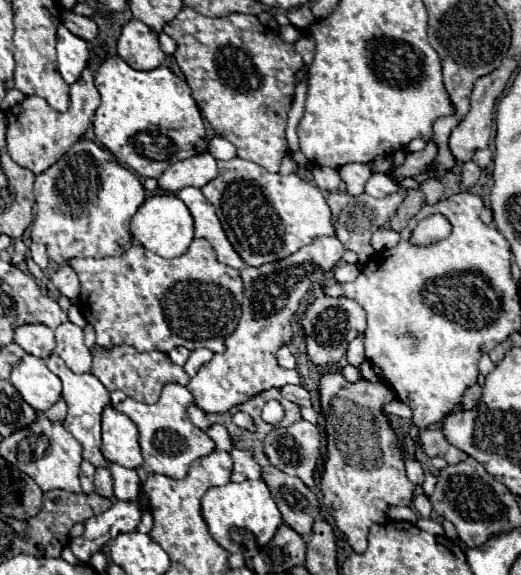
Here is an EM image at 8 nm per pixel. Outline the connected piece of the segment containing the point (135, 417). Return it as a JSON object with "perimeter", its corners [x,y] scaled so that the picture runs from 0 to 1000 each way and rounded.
{"perimeter":[[[317,670],[309,690],[301,701],[286,704],[286,701],[271,701],[259,697],[251,690],[244,690],[236,701],[221,704],[221,711],[228,711],[232,718],[240,718],[267,746],[267,760],[271,760],[271,788],[274,788],[274,812],[290,823],[309,823],[332,833],[351,833],[359,830],[363,809],[405,788],[405,781],[413,781],[413,770],[382,746],[367,736],[367,729],[359,725],[359,708],[370,701],[370,687],[351,673],[351,670]]]}

